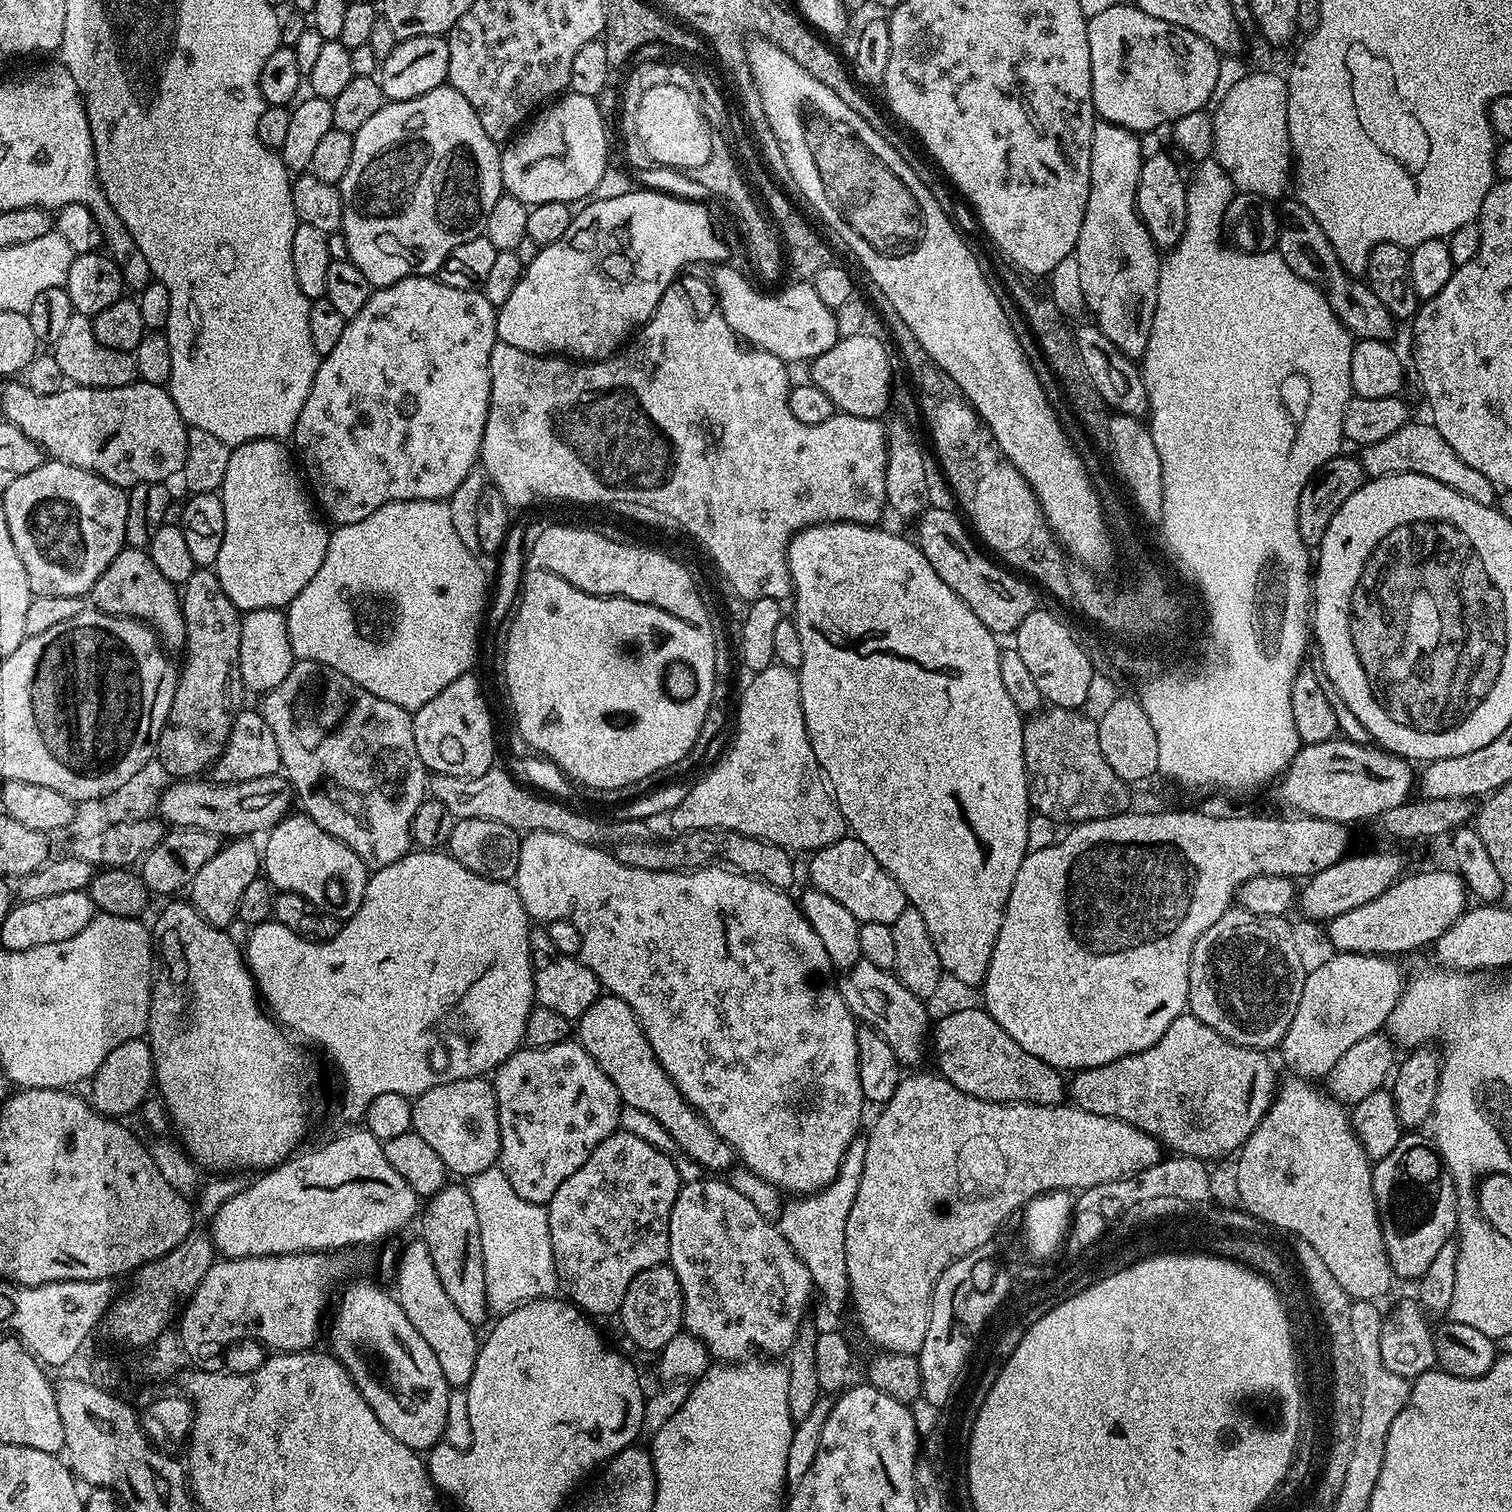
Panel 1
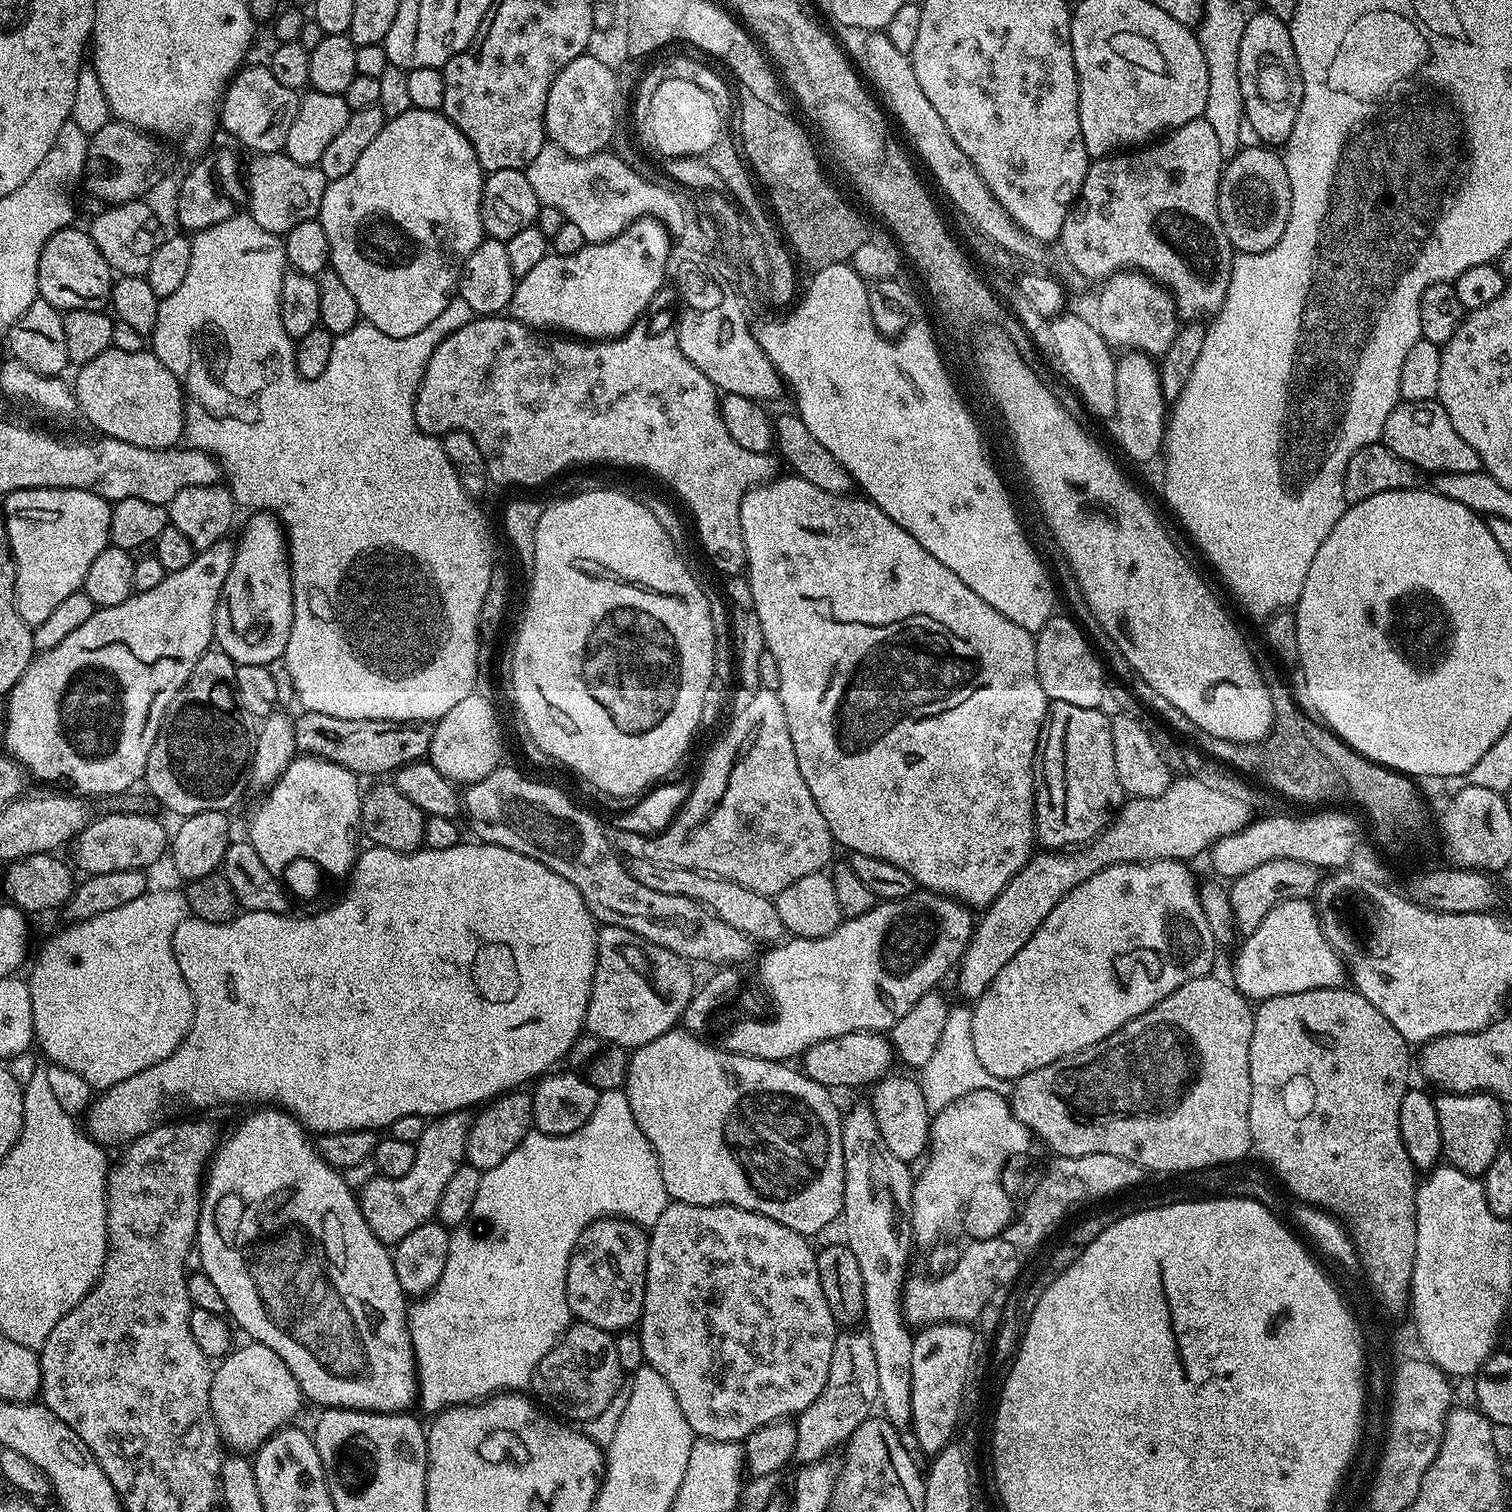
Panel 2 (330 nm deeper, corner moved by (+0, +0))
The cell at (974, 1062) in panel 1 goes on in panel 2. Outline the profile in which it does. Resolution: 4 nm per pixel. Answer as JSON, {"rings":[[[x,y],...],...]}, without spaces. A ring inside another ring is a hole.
{"rings":[[[851,1032],[838,1038],[826,1038],[807,1048],[802,1057],[804,1075],[829,1090],[856,1090],[859,1084],[871,1086],[893,1071],[892,1064],[894,1053],[891,1039],[878,1032]]]}

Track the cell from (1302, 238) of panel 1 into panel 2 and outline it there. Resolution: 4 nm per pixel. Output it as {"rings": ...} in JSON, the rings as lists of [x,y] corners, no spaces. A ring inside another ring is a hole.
{"rings":[[[1241,147],[1235,156],[1225,163],[1218,186],[1218,214],[1230,238],[1233,249],[1241,252],[1265,252],[1282,238],[1286,222],[1290,218],[1290,178],[1286,166],[1271,147]]]}

